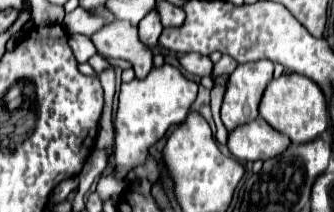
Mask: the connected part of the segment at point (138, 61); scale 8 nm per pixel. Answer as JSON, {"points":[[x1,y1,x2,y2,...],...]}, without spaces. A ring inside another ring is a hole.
{"points":[[113,21,103,25,97,33,91,35,91,41,99,55,111,59,129,59,135,69,135,77,143,79,153,67,151,49,139,43,137,27,131,27,123,21]]}

